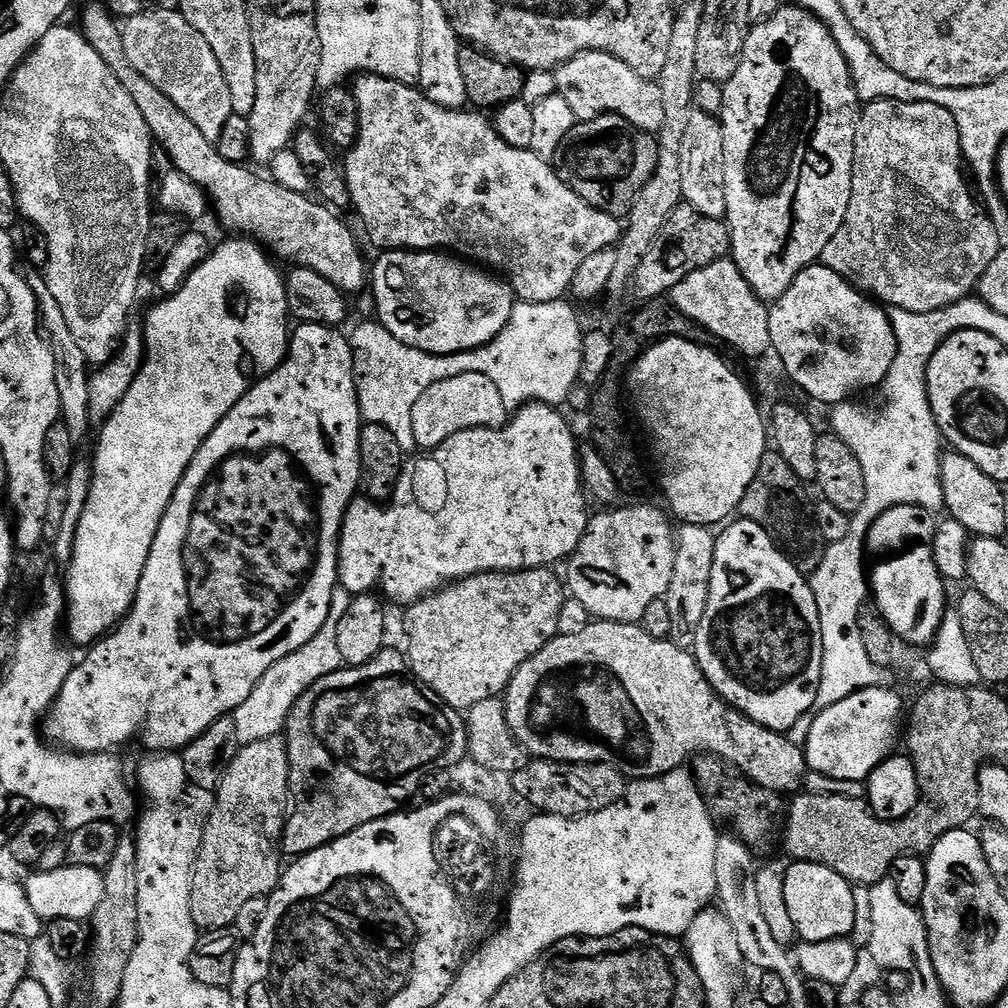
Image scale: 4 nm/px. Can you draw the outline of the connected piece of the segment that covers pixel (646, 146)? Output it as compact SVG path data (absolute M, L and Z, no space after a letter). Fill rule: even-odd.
M609 114L577 123L565 138L558 160L564 163L564 183L586 203L611 216L627 218L638 194L656 173L660 150L653 133L635 128L626 118Z

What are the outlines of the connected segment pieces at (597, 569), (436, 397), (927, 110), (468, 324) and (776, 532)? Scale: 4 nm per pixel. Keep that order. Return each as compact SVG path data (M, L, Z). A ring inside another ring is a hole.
M648 504L619 508L600 510L589 519L582 542L567 561L566 588L596 620L631 624L645 619L652 602L667 597L676 561L676 538L673 525L668 525L669 517L658 509Z
M467 372L458 374L458 378L446 378L442 382L434 382L422 398L418 398L414 406L414 438L416 439L416 448L420 450L431 450L440 447L446 438L458 434L462 430L474 430L475 428L503 428L510 419L510 409L506 402L502 402L502 394L490 378L486 378L477 372Z
M873 100L865 103L856 126L850 206L844 225L826 242L820 260L852 287L889 309L942 310L971 297L990 262L998 258L1001 247L992 219L974 192L972 197L963 171L958 122L954 122L950 110L934 102Z
M440 250L385 251L370 268L370 292L372 288L376 312L380 315L378 323L406 346L439 356L474 350L490 343L506 322L510 322L514 293L499 275L479 272L476 268L479 267Z
M769 450L758 466L758 474L754 474L754 482L750 482L750 490L746 490L746 498L742 498L739 515L761 524L792 565L800 572L811 574L818 570L826 545L816 525L813 501L808 501L808 492L804 488L807 488L805 481L790 470L786 458L782 458L780 452Z

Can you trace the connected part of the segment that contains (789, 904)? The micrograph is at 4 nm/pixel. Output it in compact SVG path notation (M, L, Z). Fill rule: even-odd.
M798 860L789 863L788 872L783 873L786 910L790 910L790 922L794 922L797 937L803 943L843 940L851 937L856 928L856 896L853 885L849 884L842 874L830 870L825 864L815 864L809 860Z

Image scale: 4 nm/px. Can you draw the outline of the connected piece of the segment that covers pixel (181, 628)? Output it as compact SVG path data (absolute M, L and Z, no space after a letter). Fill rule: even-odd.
M301 323L299 327L300 329L298 329L297 332L295 329L295 331L291 333L288 354L284 357L284 361L280 363L280 366L273 370L268 376L265 376L263 380L257 380L256 383L253 384L251 390L236 403L234 410L230 410L230 414L226 414L224 421L204 439L202 446L198 450L198 454L194 454L194 462L190 462L190 466L186 470L182 482L178 482L178 490L174 490L174 498L170 502L170 506L158 526L158 534L154 538L154 546L148 555L148 561L144 567L142 578L138 582L136 600L132 603L132 611L129 612L107 636L97 640L95 644L91 645L91 647L87 649L88 657L86 657L84 661L81 659L79 663L75 665L73 671L69 672L66 682L60 691L60 697L58 697L54 705L55 711L58 710L60 713L58 713L57 716L49 715L46 720L46 736L49 741L56 742L56 739L65 740L65 742L68 743L65 745L67 745L69 749L75 750L80 754L91 754L112 746L108 744L124 744L127 740L134 739L135 736L141 736L141 738L144 739L145 746L153 748L153 753L172 754L177 750L183 750L187 748L188 745L194 743L214 722L218 722L226 715L235 713L236 708L242 706L242 702L246 702L246 698L250 698L254 686L258 686L262 674L266 674L266 670L270 670L270 666L274 666L274 662L286 658L286 654L294 654L294 650L306 646L306 642L313 640L318 634L318 630L322 630L326 618L332 612L332 595L338 586L338 573L340 570L340 528L344 524L344 515L348 509L348 503L351 502L351 500L357 499L358 489L362 484L360 478L360 429L362 427L362 417L360 415L358 394L356 393L356 375L354 374L354 366L352 365L352 345L349 337L345 335L345 333L343 336L340 330L327 324Z

